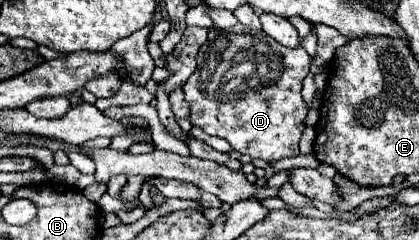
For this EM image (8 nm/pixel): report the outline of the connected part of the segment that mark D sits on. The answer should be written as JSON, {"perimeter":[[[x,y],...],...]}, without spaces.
{"perimeter":[[[235,24],[229,30],[211,30],[209,40],[199,48],[197,68],[183,86],[185,100],[191,106],[191,124],[201,128],[209,136],[227,140],[233,150],[249,154],[251,158],[273,162],[285,156],[297,156],[299,138],[309,112],[307,104],[301,98],[301,86],[303,78],[309,74],[309,64],[311,58],[301,46],[285,48],[263,30],[253,30],[243,24]]]}

